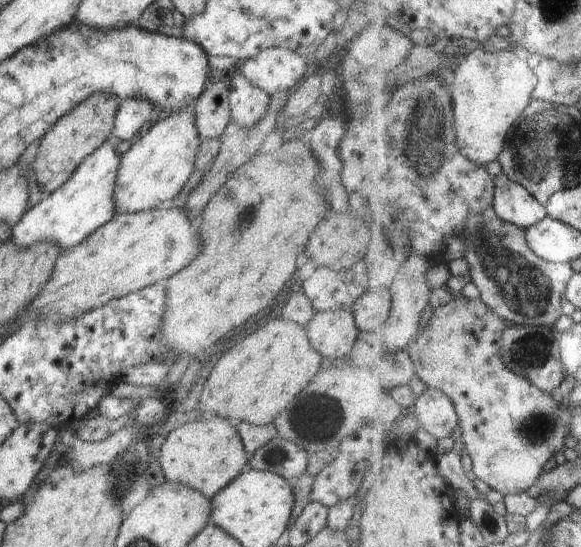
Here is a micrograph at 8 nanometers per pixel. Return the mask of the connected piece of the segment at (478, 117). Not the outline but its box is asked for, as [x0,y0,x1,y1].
[451,47,539,166]

